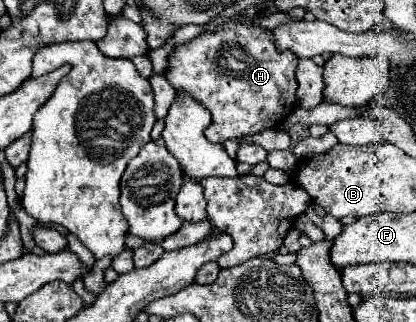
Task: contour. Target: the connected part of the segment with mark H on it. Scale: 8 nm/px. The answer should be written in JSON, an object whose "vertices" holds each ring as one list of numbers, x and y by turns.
{"vertices":[[234,17,226,21,216,31,206,31,192,41,180,43,174,47,174,51,168,55,168,67,166,67,166,79,176,91,188,93,192,99,202,103,212,113,212,123,206,129,206,137,212,143,224,143,232,137,244,137,254,135,264,129,278,127,294,109,296,109,296,65,298,57,292,51,280,51,276,49,274,37,270,29,262,25,254,25,248,17]]}

